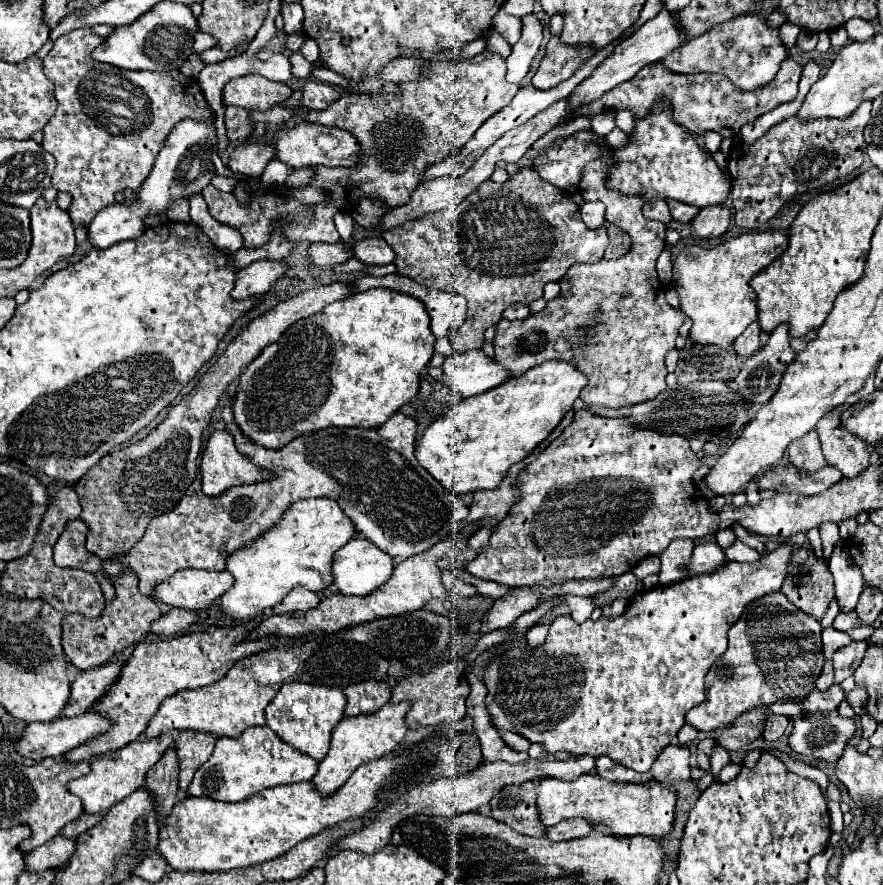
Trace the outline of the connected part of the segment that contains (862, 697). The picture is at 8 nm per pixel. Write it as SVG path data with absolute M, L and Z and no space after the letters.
M853 688L847 696L847 702L853 706L857 716L865 714L865 700L867 700L867 692L863 688Z

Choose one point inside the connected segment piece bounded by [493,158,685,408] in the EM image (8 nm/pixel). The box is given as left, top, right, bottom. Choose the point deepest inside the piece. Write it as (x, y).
(619, 342)

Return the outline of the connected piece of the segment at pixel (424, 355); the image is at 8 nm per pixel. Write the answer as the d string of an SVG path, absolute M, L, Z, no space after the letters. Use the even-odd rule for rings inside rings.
M385 288L367 290L367 292L347 296L343 300L337 300L337 302L329 304L321 314L313 314L313 316L303 318L297 324L289 326L289 330L277 342L269 344L261 352L261 356L255 358L243 370L243 374L239 376L239 388L237 388L237 394L235 394L235 400L233 400L235 422L241 428L241 434L245 438L249 438L249 440L253 440L253 444L259 444L259 446L269 448L269 450L279 450L285 444L289 444L291 440L295 440L297 436L303 436L305 432L317 432L317 430L323 430L323 428L329 428L329 426L337 426L337 428L377 428L417 396L419 374L429 364L429 360L433 356L433 344L435 344L435 336L431 334L431 328L429 328L429 314L417 298L407 296L407 294L399 294L399 292L391 292L391 290L385 290Z

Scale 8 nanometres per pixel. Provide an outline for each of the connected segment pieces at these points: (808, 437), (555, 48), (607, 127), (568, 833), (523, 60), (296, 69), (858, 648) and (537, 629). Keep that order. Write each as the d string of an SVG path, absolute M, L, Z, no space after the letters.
M815 430L807 433L800 439L791 442L787 448L791 464L801 474L811 474L827 466L822 454L821 444Z
M551 36L545 48L545 56L539 64L539 70L533 76L533 86L537 86L539 90L549 90L557 84L561 84L563 80L567 80L587 58L593 56L593 52L589 52L587 48L573 48L573 46L561 46L557 36Z
M605 112L605 114L591 118L591 130L597 136L607 136L613 128L615 128L615 114L613 112Z
M573 818L573 820L565 820L565 822L559 822L555 826L549 826L545 828L545 836L553 842L563 842L563 840L573 840L573 838L581 838L581 836L587 836L591 834L593 830L601 832L601 826L593 828L591 824L587 824L585 820L579 820L579 818Z
M535 14L523 16L521 24L523 24L521 38L513 46L511 56L507 58L505 80L511 82L511 84L519 84L521 78L529 72L531 60L535 58L535 54L537 54L537 50L541 46L541 40L543 40L543 26L541 26L541 22L537 20Z
M295 52L295 54L291 54L289 56L289 62L291 62L291 74L295 76L295 78L307 78L309 76L309 72L311 72L311 68L313 68L313 64L309 64L305 58L303 58L303 54L301 52Z
M851 642L849 646L837 650L833 654L833 670L835 670L835 682L843 682L845 678L849 678L861 664L865 650L867 650L867 642Z
M545 624L533 626L533 628L527 632L527 642L529 642L531 646L541 644L541 642L545 640L545 636L547 636L547 630L549 630L549 626L545 626Z

